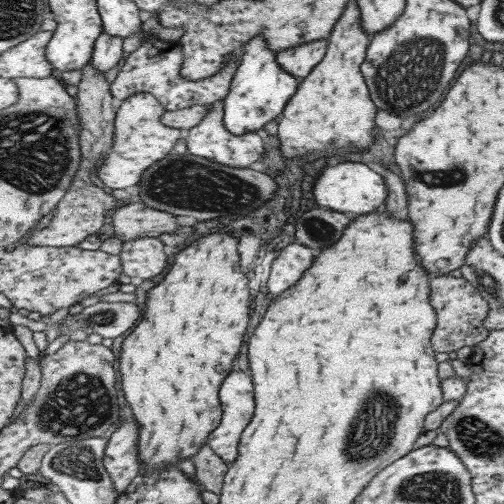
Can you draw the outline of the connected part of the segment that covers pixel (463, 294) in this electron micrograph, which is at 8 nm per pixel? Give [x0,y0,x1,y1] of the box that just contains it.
[429,275,488,353]

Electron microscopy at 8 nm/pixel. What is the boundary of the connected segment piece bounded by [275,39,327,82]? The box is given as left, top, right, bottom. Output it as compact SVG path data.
M326 39L313 40L307 44L299 44L295 48L287 48L287 50L277 52L275 62L279 64L279 68L283 68L287 74L291 74L300 82L311 72L311 68L323 58L326 48Z

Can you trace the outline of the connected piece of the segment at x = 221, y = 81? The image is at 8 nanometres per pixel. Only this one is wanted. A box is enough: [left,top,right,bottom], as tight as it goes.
[109,35,238,111]

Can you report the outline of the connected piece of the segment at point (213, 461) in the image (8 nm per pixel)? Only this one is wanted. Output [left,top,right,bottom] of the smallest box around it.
[192,444,228,495]

